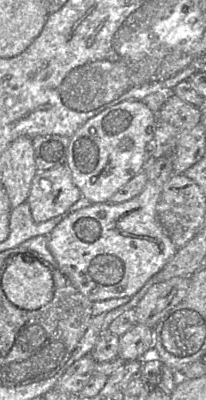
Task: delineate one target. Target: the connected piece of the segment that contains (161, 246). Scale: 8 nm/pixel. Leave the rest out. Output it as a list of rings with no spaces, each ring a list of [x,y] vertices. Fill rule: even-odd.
[[[172,152],[146,165],[147,183],[136,197],[121,203],[92,203],[88,207],[68,214],[48,235],[48,248],[58,268],[69,281],[90,301],[118,297],[131,297],[141,290],[153,275],[159,272],[174,256],[177,247],[166,234],[157,217],[157,204],[164,186],[174,174]]]

